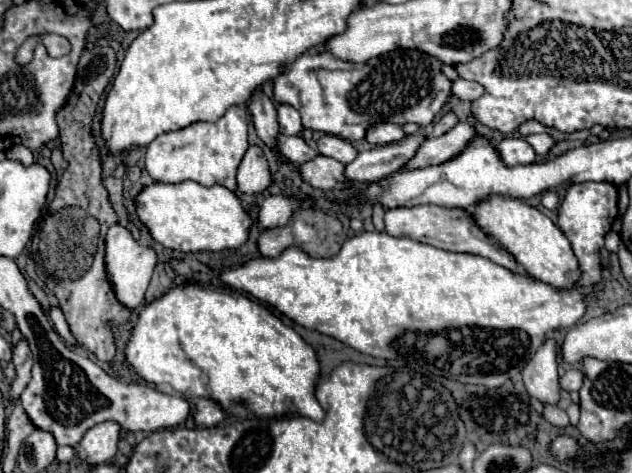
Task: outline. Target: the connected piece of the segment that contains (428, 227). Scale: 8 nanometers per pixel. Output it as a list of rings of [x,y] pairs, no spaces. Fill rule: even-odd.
[[[415,205],[415,207],[397,207],[385,211],[385,229],[393,237],[409,237],[413,241],[443,249],[443,251],[453,251],[453,253],[471,253],[471,255],[481,255],[491,259],[493,263],[509,269],[511,273],[525,275],[525,267],[491,235],[487,235],[477,221],[473,219],[473,213],[467,209],[447,209],[439,205]]]

